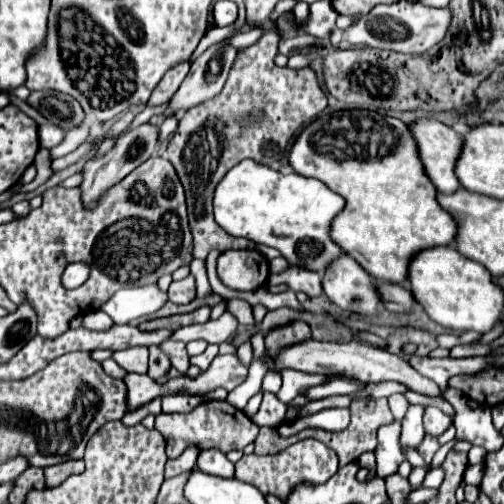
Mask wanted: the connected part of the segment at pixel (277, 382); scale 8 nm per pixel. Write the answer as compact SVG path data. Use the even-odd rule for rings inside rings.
M269 370L267 376L263 378L263 390L277 392L281 388L281 372L279 370Z

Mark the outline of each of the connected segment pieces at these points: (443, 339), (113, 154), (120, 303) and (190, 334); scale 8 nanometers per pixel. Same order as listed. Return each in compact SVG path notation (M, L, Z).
M441 334L441 336L437 336L437 344L441 346L441 348L453 348L453 346L457 346L457 344L469 344L469 342L473 342L475 338L479 338L481 334Z
M143 124L143 126L135 128L135 130L131 130L129 134L121 136L121 138L117 140L115 148L109 150L103 158L95 158L95 160L89 160L89 162L85 164L85 168L83 168L83 184L79 186L79 190L81 190L81 202L83 202L83 206L85 206L87 210L93 210L93 208L99 204L99 200L103 198L103 194L105 194L111 186L115 186L117 182L121 182L121 178L125 178L125 176L127 176L131 170L135 170L141 162L145 162L147 158L153 156L155 146L157 146L157 132L159 132L157 128L153 128L153 126L149 126L149 124Z
M157 284L141 288L125 288L113 294L101 310L107 312L115 324L129 324L135 318L153 314L167 302L167 294L159 292Z
M225 312L217 320L209 320L205 324L191 324L191 326L175 330L175 334L173 334L171 340L189 342L189 340L203 338L209 344L221 344L221 342L227 342L237 332L237 328L239 328L237 318L231 312Z

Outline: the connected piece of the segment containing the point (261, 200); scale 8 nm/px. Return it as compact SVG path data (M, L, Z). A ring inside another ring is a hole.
M241 160L233 166L215 190L215 222L231 236L243 236L277 248L291 266L323 272L337 258L345 256L343 248L329 236L333 218L345 208L345 198L321 180L301 174L281 174L253 160Z

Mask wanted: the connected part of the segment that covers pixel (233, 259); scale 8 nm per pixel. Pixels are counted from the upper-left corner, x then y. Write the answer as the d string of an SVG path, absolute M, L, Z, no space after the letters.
M227 250L217 258L217 274L227 288L255 290L267 282L269 262L257 250Z

